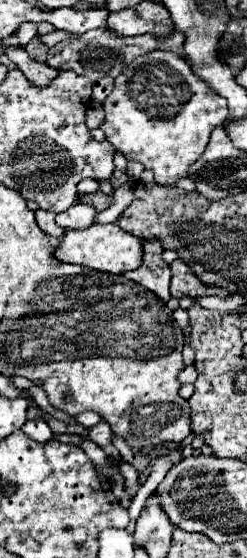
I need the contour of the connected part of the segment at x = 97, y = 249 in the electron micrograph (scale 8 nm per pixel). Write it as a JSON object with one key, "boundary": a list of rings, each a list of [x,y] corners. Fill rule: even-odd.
{"boundary":[[[94,223],[84,231],[68,229],[54,255],[62,263],[76,263],[76,265],[84,265],[84,267],[90,267],[96,271],[106,271],[106,273],[118,275],[118,273],[138,269],[144,253],[142,253],[142,241],[138,237],[122,231],[116,223],[110,223],[110,225]]]}

